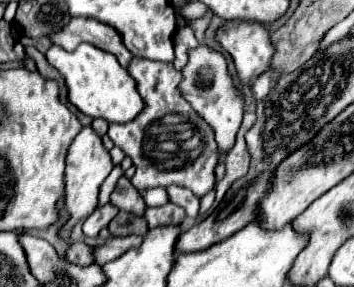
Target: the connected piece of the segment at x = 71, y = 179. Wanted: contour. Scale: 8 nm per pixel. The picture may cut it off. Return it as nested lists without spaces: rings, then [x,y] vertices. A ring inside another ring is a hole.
[[[83,127],[79,131],[79,135],[73,139],[69,153],[67,153],[67,167],[65,167],[65,181],[67,181],[67,189],[65,189],[65,209],[69,211],[71,219],[63,225],[61,237],[69,235],[69,229],[91,215],[91,211],[95,211],[97,207],[97,195],[99,195],[99,187],[101,183],[107,179],[107,175],[111,173],[113,163],[111,163],[111,155],[103,149],[101,137],[91,129],[91,127]]]

